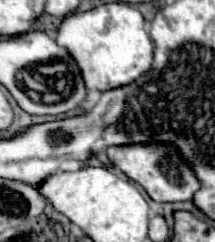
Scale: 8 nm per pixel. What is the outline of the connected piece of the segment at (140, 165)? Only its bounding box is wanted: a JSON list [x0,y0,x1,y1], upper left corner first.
[108,145,198,203]

